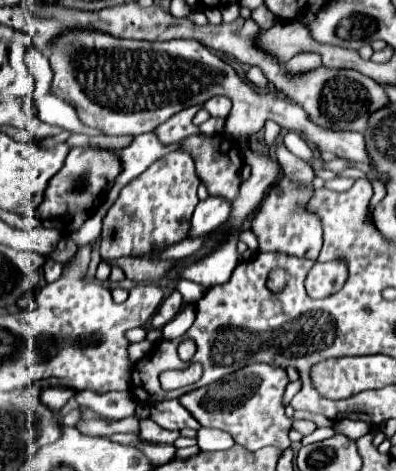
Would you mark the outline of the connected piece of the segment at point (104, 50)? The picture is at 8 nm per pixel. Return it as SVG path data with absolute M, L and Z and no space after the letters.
M74 29L54 41L48 59L54 73L50 83L52 95L72 105L84 127L106 135L148 133L186 107L202 105L214 95L226 95L232 101L232 111L226 119L224 135L230 139L254 135L266 121L276 121L286 131L302 133L320 151L370 165L370 161L366 161L362 133L316 125L298 103L256 91L244 83L230 65L194 39L134 41Z

